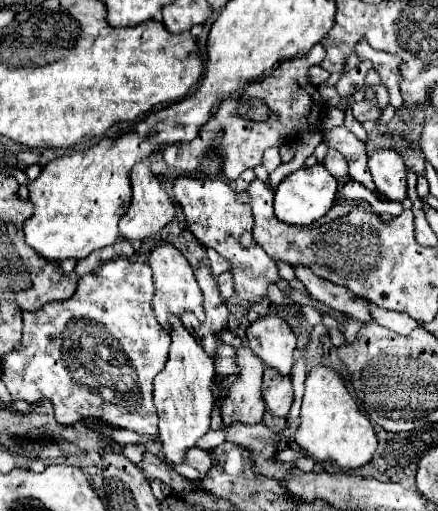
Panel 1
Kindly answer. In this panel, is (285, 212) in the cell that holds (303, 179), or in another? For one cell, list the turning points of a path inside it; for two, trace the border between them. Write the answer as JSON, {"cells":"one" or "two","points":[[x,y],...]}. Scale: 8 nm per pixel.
{"cells":"one","points":[[307,202]]}

